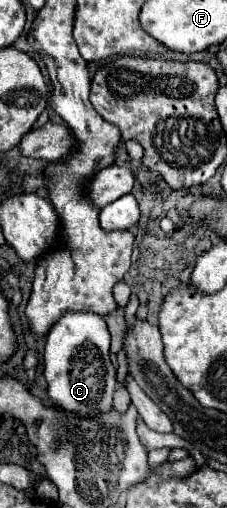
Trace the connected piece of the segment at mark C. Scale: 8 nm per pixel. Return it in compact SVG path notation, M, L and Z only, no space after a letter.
M67 312L47 334L45 340L45 352L43 352L43 376L47 380L47 394L53 402L53 408L73 414L79 418L85 418L87 414L99 416L101 412L109 412L113 408L113 394L117 386L117 370L111 362L109 354L111 334L105 324L105 320L99 314L93 312Z

